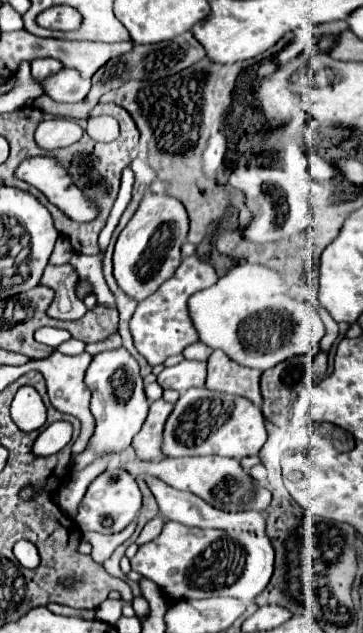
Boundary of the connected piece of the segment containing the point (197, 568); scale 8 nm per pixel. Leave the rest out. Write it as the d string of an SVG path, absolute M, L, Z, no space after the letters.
M165 520L159 538L139 546L139 552L131 558L131 568L153 580L171 602L213 596L231 596L251 602L269 584L273 564L275 550L265 534L253 534L245 544L239 538L231 538L227 530L189 528L171 520Z

